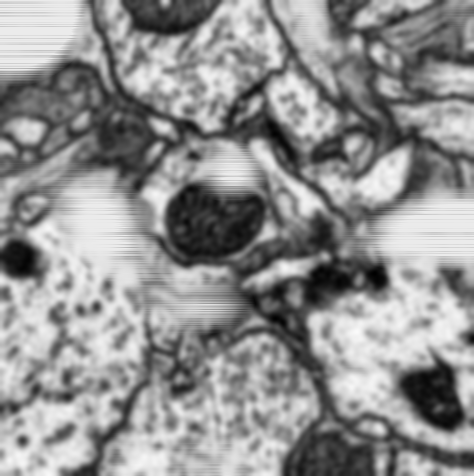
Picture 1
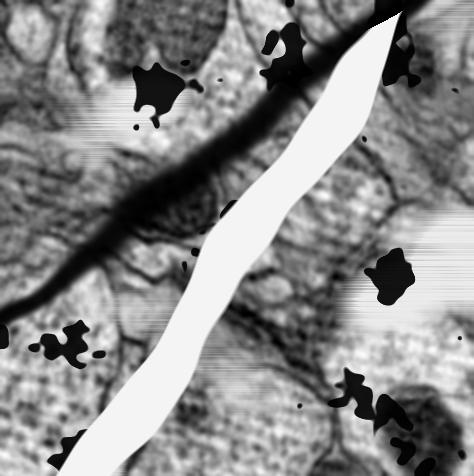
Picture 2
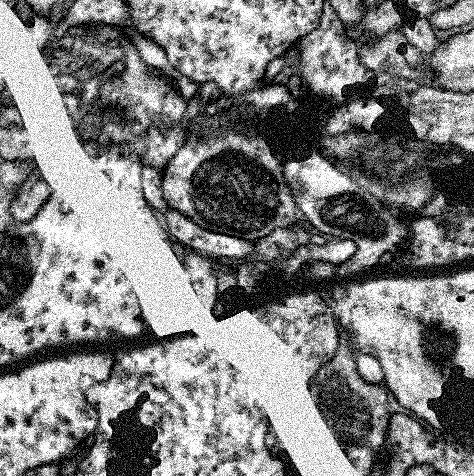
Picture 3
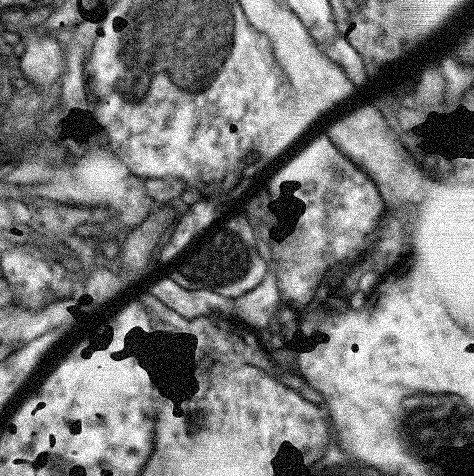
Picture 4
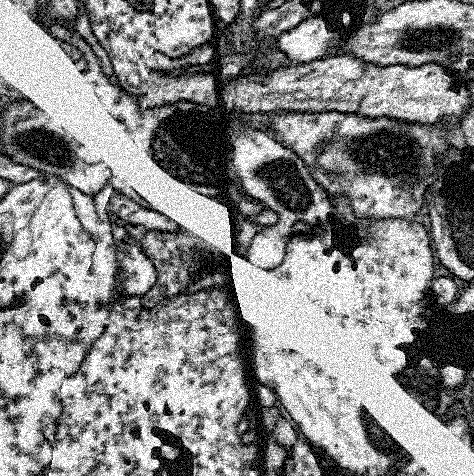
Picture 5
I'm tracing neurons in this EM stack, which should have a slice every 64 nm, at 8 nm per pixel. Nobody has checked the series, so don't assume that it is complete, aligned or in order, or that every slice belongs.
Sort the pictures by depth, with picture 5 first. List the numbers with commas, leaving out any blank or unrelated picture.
5, 3, 1, 2, 4

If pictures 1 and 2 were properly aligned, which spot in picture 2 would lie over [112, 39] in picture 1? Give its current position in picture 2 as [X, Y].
[91, 83]

